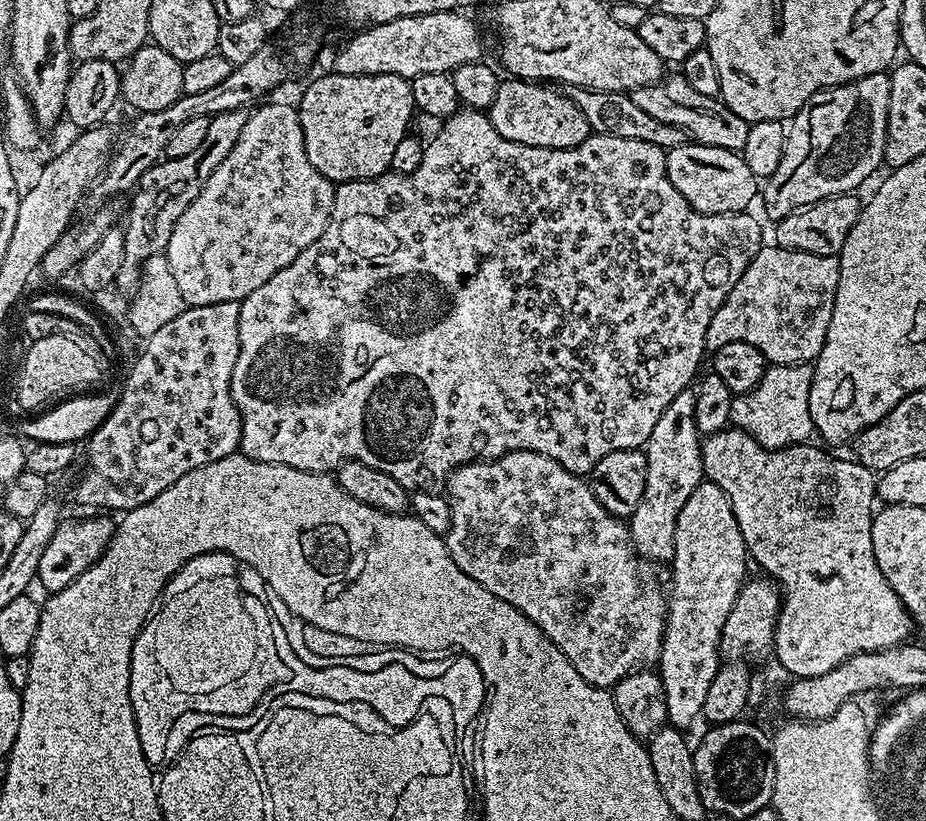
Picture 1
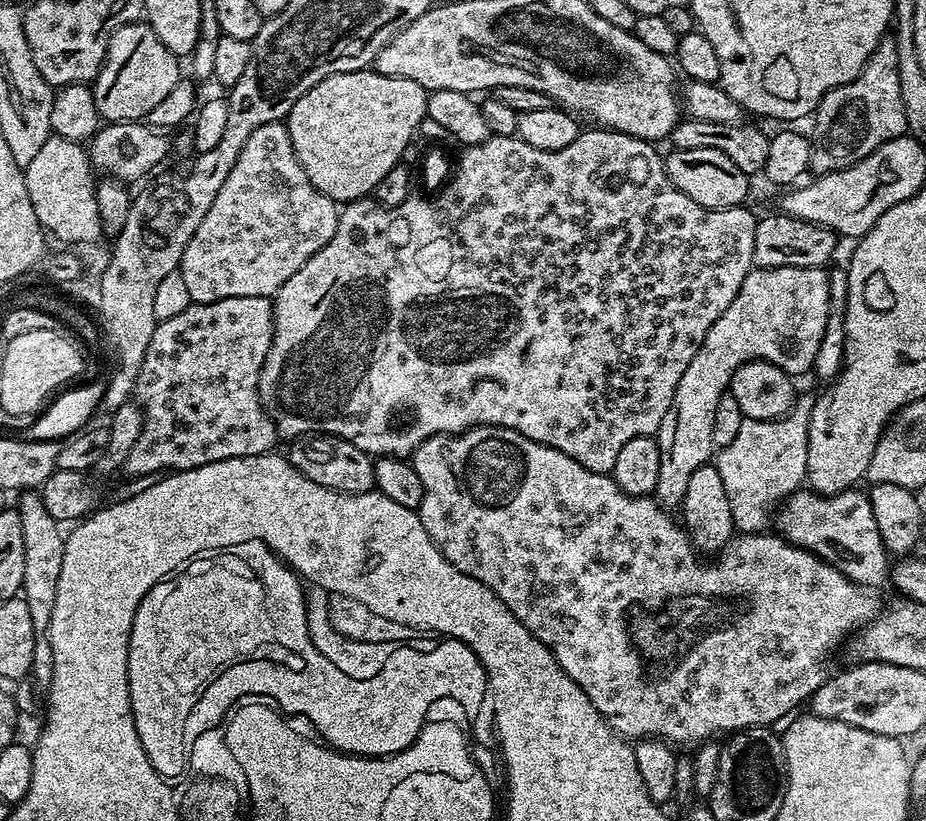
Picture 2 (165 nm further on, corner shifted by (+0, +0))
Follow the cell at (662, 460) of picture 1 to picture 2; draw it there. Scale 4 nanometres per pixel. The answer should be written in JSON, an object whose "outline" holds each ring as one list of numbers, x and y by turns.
{"outline":[[782,266,781,268,753,267,746,274,734,302,726,306,726,310,710,326,698,354,686,366,686,374,682,374,682,382,678,382,678,390,674,390,674,398,670,402,670,410,666,410,666,418,662,418,662,426,658,433,662,466,658,466,658,486,654,496,663,508,676,510,684,503,686,486,694,470,698,466,709,463,713,459,714,449,714,410,718,406,718,398,729,391,734,370,751,360,765,360,793,378,799,378,803,372,812,372,812,363,818,354,818,346,822,346,822,334,828,321,828,303,832,300,829,273,824,268,799,268,798,266]]}

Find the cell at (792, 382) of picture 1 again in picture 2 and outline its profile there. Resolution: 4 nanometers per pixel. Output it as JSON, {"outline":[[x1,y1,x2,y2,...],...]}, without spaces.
{"outline":[[804,394,797,395,796,403,792,405,786,415,777,420,746,420,738,429,734,442,730,446,719,449,715,453,714,463,718,475,722,478,722,486,726,486,726,498,730,498,730,514,732,527,740,534,760,534,769,527,774,516,774,506,788,499,805,483,808,475,806,466,806,446,808,445,808,431,812,417,813,397]]}

